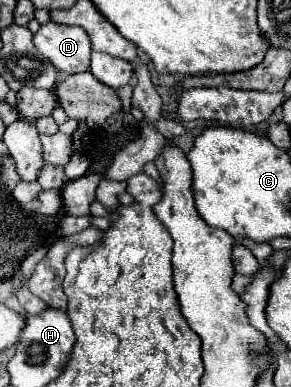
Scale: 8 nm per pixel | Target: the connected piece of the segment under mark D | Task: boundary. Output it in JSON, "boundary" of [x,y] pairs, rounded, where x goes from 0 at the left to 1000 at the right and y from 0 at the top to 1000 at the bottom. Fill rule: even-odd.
{"boundary":[[[168,54],[120,85],[113,111],[210,189],[244,194],[306,183],[313,116],[306,90],[278,70]]]}

